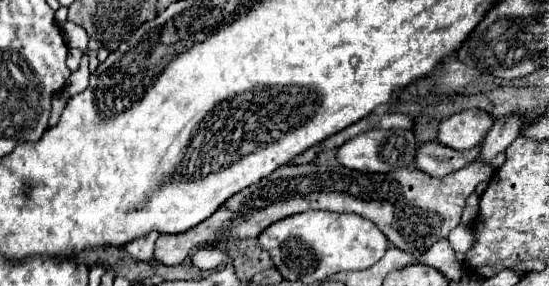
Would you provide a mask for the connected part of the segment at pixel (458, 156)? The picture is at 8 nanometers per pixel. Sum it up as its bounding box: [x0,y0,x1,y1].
[414,141,482,177]

